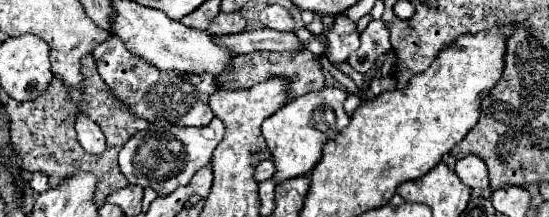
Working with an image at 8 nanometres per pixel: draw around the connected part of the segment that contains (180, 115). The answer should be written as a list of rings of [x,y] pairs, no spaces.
[[[115,35],[95,47],[93,55],[99,75],[109,85],[113,95],[121,99],[133,111],[133,115],[139,115],[147,123],[157,127],[203,127],[213,119],[213,111],[209,109],[209,97],[217,89],[213,75],[159,71],[145,59],[131,55],[131,51],[127,51]]]

